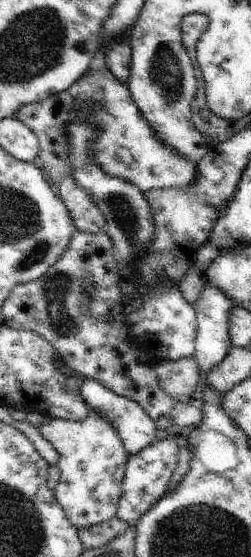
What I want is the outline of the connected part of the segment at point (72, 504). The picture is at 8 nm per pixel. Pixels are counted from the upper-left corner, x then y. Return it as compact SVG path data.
M92 409L88 412L88 417L78 423L44 415L44 421L36 428L60 454L57 465L62 475L55 489L55 497L68 521L79 530L114 516L118 509L129 453L110 421Z

